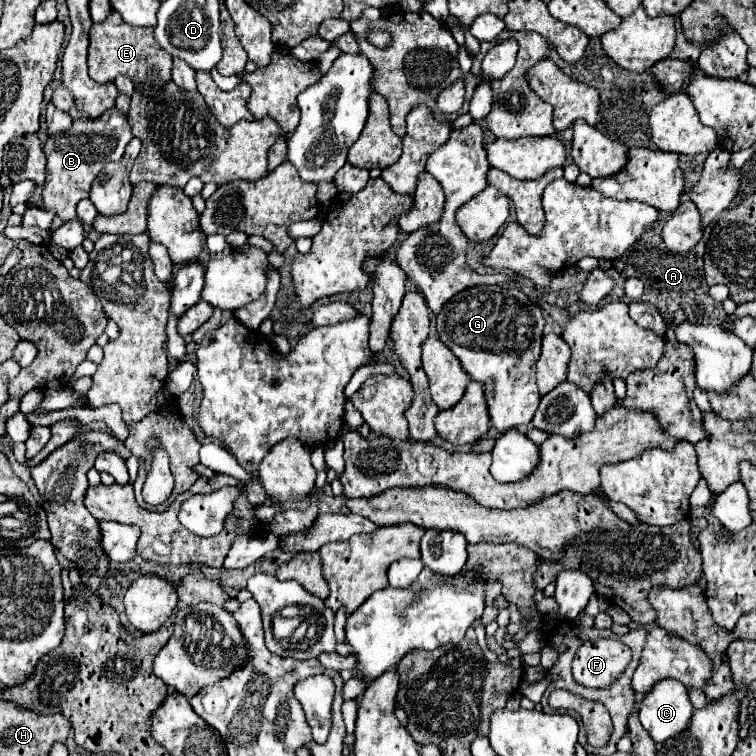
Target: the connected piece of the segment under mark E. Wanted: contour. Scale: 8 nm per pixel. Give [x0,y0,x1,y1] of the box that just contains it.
[88,12,172,96]

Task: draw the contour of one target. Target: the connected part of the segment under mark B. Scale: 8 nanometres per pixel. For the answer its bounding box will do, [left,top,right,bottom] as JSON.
[44,108,132,220]

